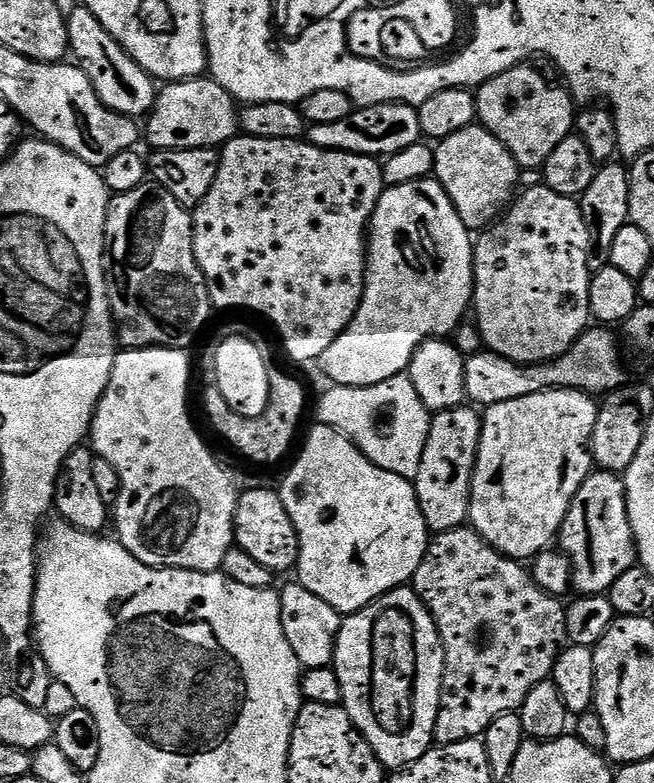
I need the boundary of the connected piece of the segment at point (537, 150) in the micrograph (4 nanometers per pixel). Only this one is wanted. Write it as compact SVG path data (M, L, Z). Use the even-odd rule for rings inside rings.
M525 62L507 68L475 89L479 123L508 148L521 169L543 166L546 158L554 154L554 146L573 131L572 93L562 80L560 85L559 79L561 77L551 63Z

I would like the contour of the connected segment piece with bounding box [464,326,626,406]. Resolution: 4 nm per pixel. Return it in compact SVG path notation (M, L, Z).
M604 326L589 327L566 354L544 364L519 364L487 350L469 356L464 362L468 400L476 406L487 406L498 402L514 402L514 398L526 398L530 394L549 392L551 388L572 388L575 392L586 392L593 398L614 392L617 388L624 387L626 377L624 364L620 361L622 344L617 333L615 336L612 332L615 331Z

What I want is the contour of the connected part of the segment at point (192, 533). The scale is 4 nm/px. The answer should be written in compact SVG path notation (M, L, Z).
M124 348L117 351L114 358L114 370L110 370L110 382L102 394L92 419L90 447L99 459L110 462L114 470L118 470L120 479L120 496L114 505L115 535L120 545L134 558L138 558L146 566L155 568L177 568L178 570L194 570L195 572L219 572L222 558L234 547L236 538L236 497L238 488L232 485L230 477L224 473L224 468L212 457L210 449L204 445L202 437L196 433L192 425L192 416L188 413L188 355L183 348Z

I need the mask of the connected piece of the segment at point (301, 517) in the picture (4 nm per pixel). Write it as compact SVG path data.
M317 423L315 427L309 430L308 441L305 442L300 457L293 462L292 469L289 470L288 477L284 480L284 485L279 485L278 488L282 498L282 506L286 506L286 514L290 514L290 518L294 522L294 530L300 539L298 583L306 586L306 590L312 591L313 594L318 594L318 598L322 598L322 602L330 602L330 606L334 606L334 610L338 610L341 614L361 612L367 604L373 604L380 596L385 596L388 592L394 591L395 588L403 588L411 581L412 575L416 573L422 558L428 552L430 529L420 509L416 485L413 481L402 478L398 474L390 474L386 470L374 466L374 462L367 460L354 447L352 441L346 439L340 432L335 432L334 429L321 423Z

